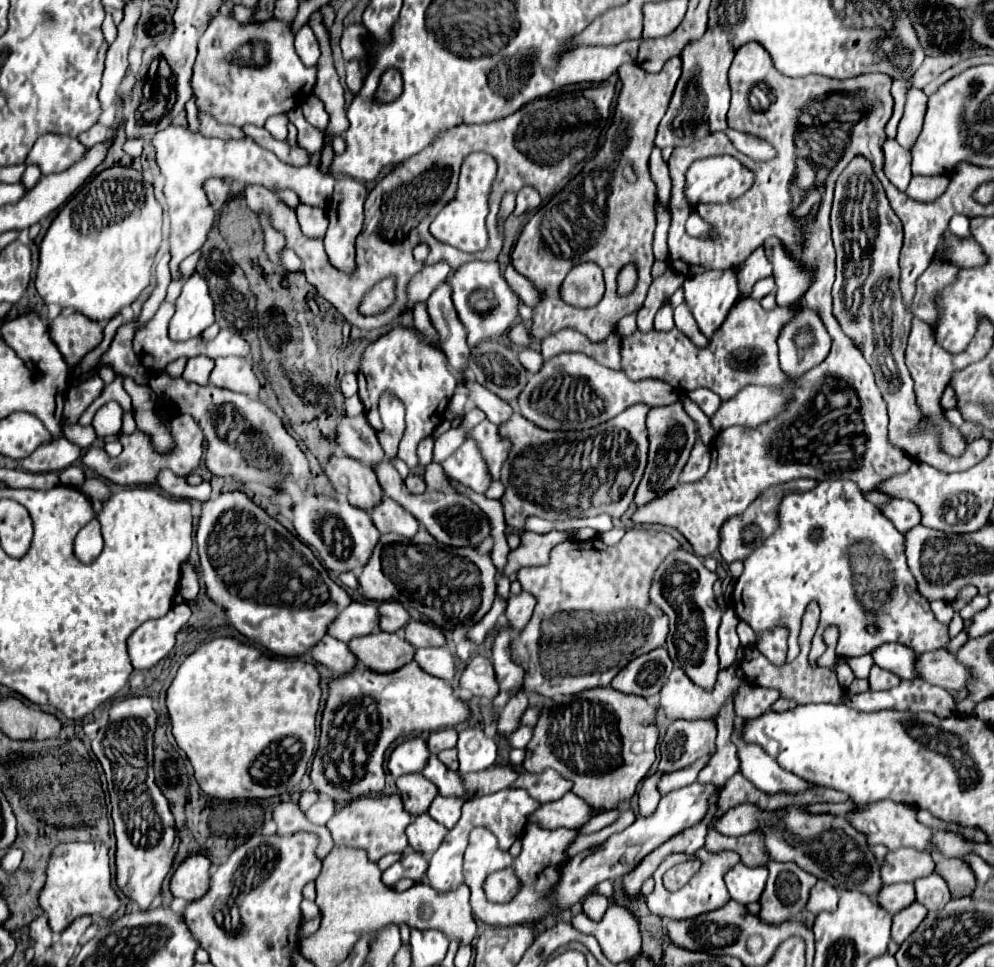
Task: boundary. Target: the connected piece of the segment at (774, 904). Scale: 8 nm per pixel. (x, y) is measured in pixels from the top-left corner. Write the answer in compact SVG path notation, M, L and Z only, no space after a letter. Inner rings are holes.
M770 862L768 870L770 876L760 898L760 918L770 924L796 918L804 910L810 888L818 882L818 878L790 862Z

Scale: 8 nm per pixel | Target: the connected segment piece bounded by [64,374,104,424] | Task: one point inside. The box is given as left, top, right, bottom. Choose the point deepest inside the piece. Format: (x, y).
(78, 399)

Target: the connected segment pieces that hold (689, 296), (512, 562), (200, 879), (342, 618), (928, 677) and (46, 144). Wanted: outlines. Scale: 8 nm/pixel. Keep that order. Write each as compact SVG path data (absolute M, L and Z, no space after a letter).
M714 270L684 282L686 302L704 336L712 336L738 300L734 270Z
M524 532L520 536L520 546L516 550L510 550L510 554L508 554L508 562L504 566L504 576L510 576L512 572L520 570L522 566L546 564L550 550L568 538L570 536L566 532L548 532L548 534Z
M190 854L172 874L170 892L186 902L198 900L208 890L210 860L204 854Z
M350 602L340 614L334 624L330 624L328 634L342 640L350 642L356 636L366 636L366 632L376 632L378 630L378 602L362 604L362 602Z
M944 648L936 652L918 654L918 664L914 664L914 668L918 668L920 680L946 688L952 695L966 691L966 680L970 676L968 670L958 664L954 654L946 652Z
M44 134L36 140L34 148L30 150L26 164L34 164L42 170L42 174L62 172L74 162L78 162L84 154L84 146L76 138L58 136L58 134Z

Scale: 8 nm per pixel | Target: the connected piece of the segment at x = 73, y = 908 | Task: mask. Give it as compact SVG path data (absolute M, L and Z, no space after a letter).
M102 842L58 844L48 860L46 884L40 892L40 906L46 912L54 934L60 934L74 918L82 914L100 912L104 918L110 918L118 910L120 900L112 890L108 848Z

